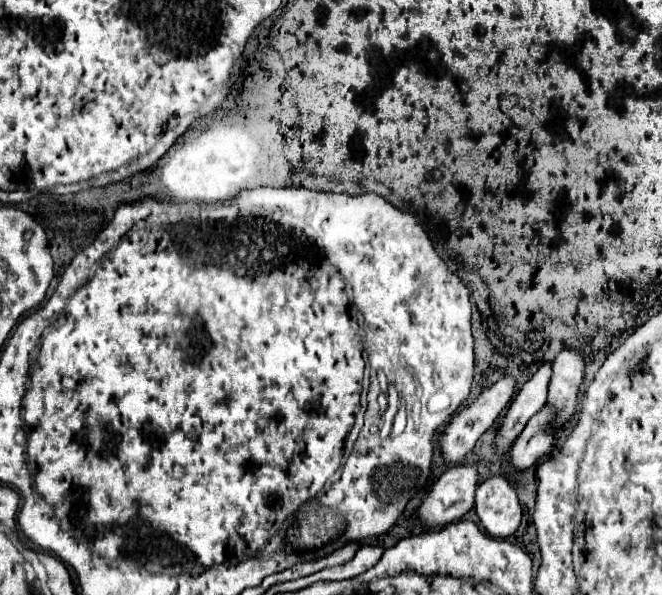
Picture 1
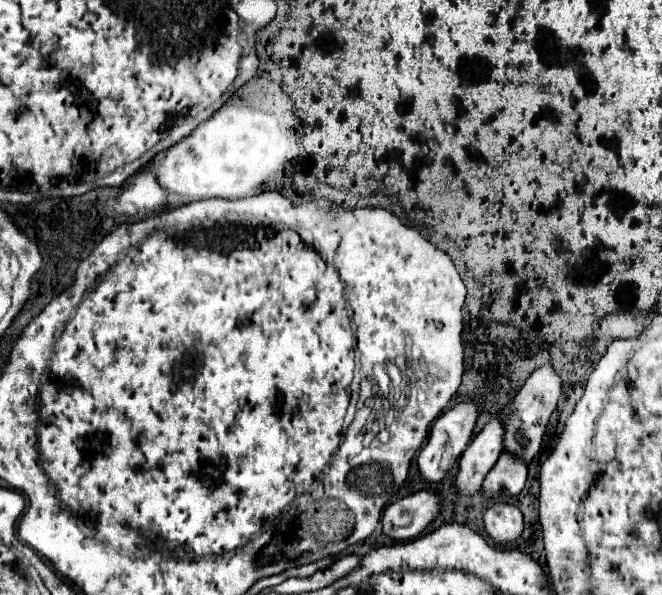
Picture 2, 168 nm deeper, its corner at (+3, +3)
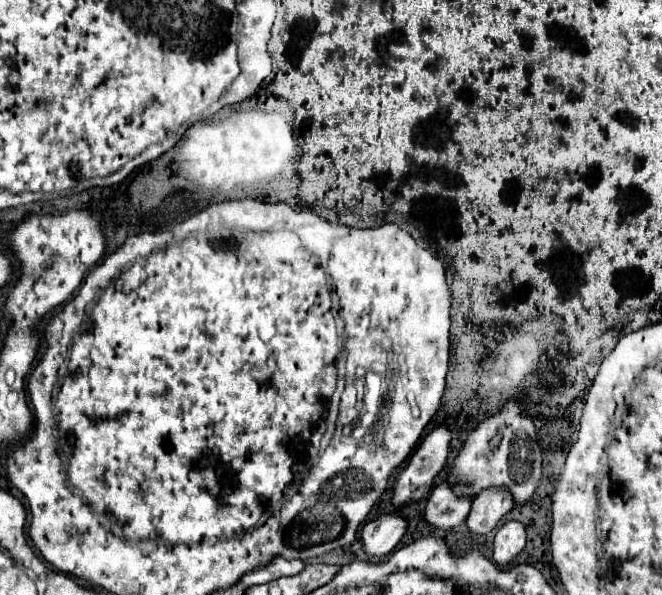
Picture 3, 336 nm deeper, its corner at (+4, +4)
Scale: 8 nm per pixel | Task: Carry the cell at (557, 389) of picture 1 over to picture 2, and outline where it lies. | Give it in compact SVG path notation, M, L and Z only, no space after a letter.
M541 366L527 378L523 388L515 394L515 398L501 410L501 424L505 428L503 452L509 452L515 458L521 458L525 464L531 464L531 460L541 450L541 442L543 442L541 438L545 434L549 416L561 398L561 388L563 388L561 378L553 370L553 366Z

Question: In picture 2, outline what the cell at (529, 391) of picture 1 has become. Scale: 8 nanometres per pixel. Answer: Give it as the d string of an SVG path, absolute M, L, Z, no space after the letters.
M493 416L459 460L459 472L455 476L455 490L459 494L473 496L481 490L487 472L493 468L501 454L501 442L503 424L499 424L499 416Z

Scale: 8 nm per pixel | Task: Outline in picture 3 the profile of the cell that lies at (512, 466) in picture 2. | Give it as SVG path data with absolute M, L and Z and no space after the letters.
M488 487L474 499L466 523L474 533L490 533L512 507L514 499L510 491L504 487Z

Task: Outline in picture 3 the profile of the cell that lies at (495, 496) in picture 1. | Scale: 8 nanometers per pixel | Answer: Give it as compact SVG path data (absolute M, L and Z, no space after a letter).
M506 521L494 537L494 561L498 565L508 565L526 545L524 525L518 521Z

